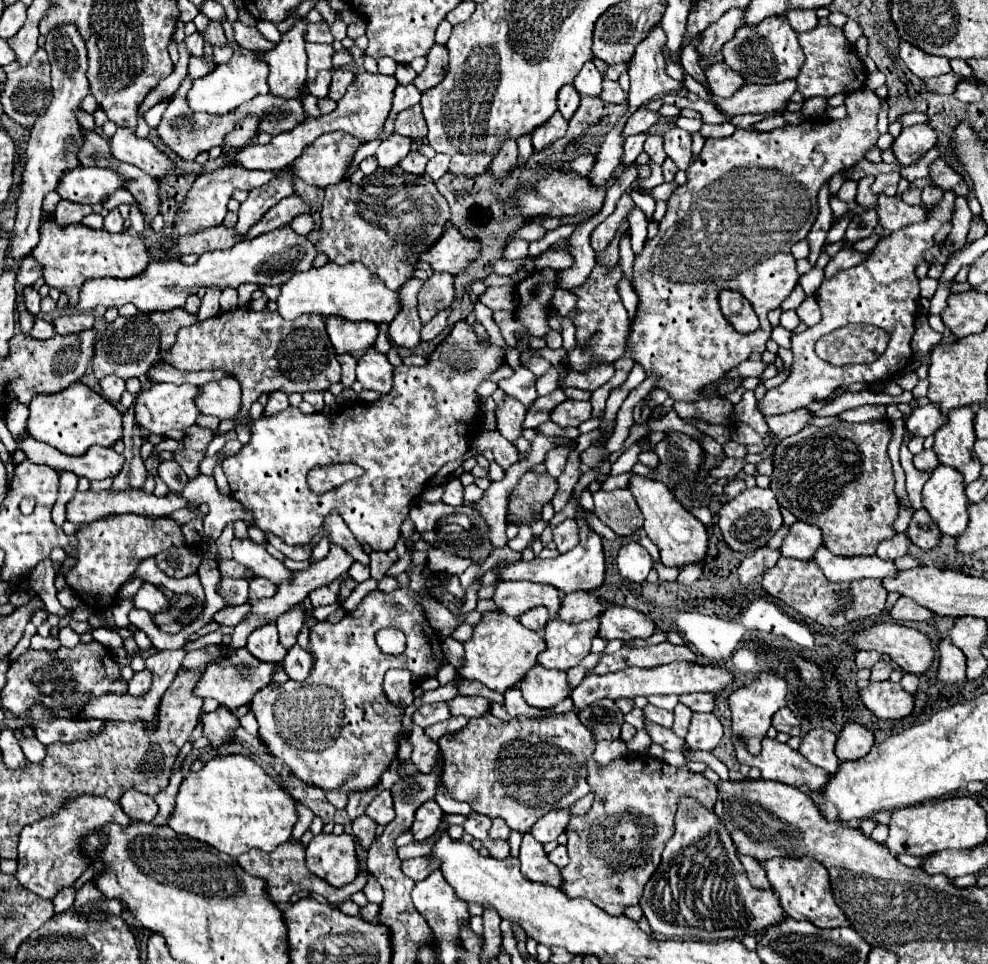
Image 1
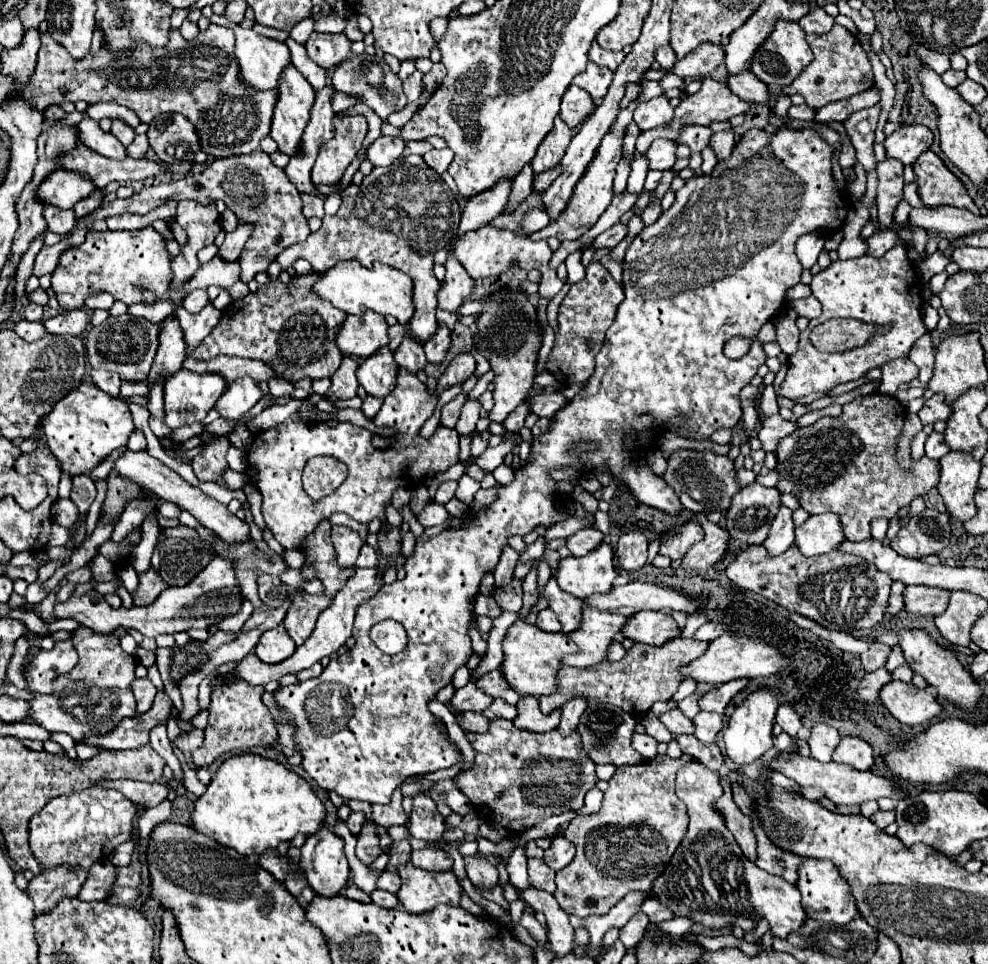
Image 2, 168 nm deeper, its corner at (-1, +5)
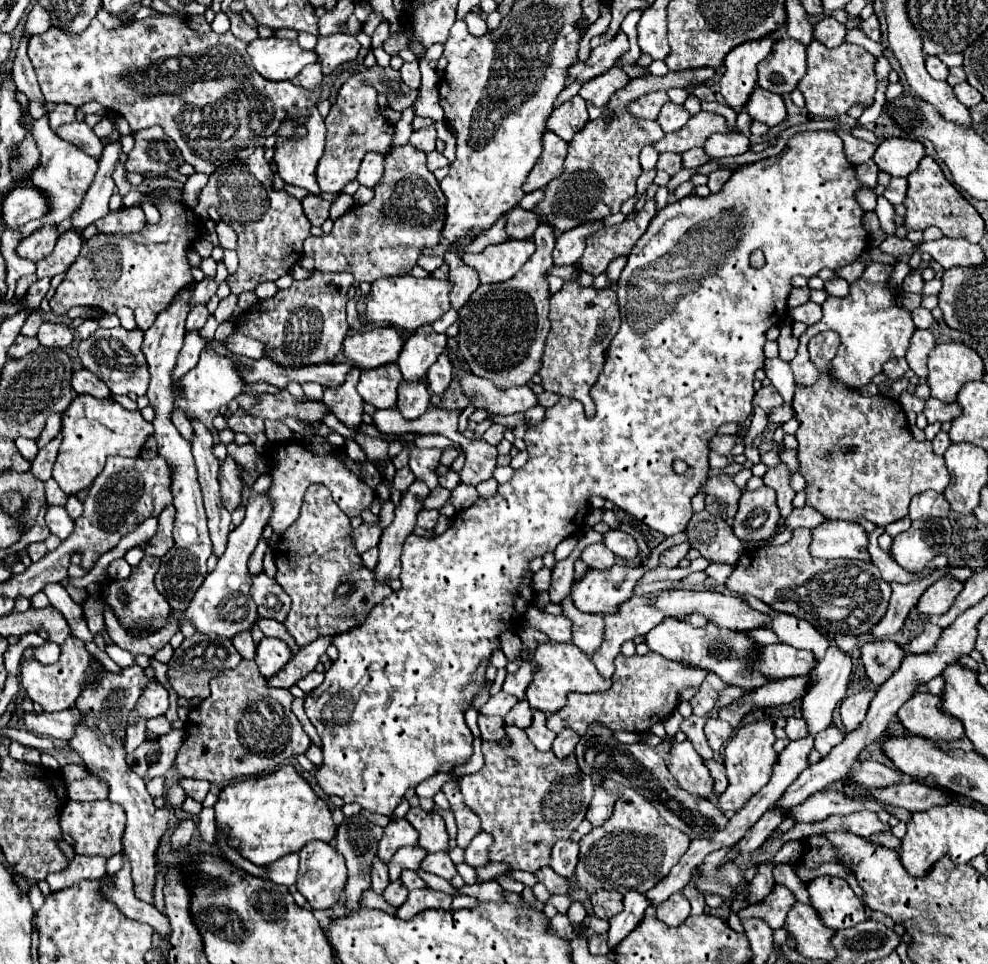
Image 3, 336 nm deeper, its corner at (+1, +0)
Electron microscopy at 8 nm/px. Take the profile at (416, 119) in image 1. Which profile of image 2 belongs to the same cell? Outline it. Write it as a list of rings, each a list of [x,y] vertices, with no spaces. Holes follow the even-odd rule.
[[[441,62],[433,64],[433,68],[423,76],[423,92],[433,92],[445,78],[445,66]]]

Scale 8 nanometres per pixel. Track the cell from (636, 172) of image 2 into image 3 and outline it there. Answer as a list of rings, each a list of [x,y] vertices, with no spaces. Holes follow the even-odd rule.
[[[645,145],[641,149],[641,167],[643,167],[643,171],[653,169],[655,163],[657,163],[657,157],[659,157],[659,153],[653,149],[653,145]]]

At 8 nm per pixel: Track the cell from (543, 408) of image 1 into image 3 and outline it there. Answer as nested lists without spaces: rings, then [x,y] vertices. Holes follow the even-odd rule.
[[[491,425],[491,427],[483,433],[483,439],[485,439],[489,445],[497,447],[499,441],[503,439],[503,433],[505,433],[505,431],[507,431],[507,427],[503,427],[503,425]]]

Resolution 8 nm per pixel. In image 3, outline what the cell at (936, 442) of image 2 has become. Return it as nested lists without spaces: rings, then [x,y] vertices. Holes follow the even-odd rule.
[[[939,431],[939,433],[937,433],[937,437],[933,439],[933,449],[935,449],[935,453],[937,453],[937,455],[943,455],[943,453],[947,451],[947,447],[949,447],[949,445],[951,445],[949,433]]]

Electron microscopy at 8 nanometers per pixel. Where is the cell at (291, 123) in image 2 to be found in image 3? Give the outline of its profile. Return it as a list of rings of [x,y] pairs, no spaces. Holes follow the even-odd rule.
[[[309,109],[309,115],[307,115],[307,123],[303,125],[307,127],[309,135],[299,139],[299,141],[291,141],[287,139],[287,135],[291,135],[297,125],[295,125],[295,119],[287,119],[281,129],[277,131],[277,149],[275,149],[275,161],[277,161],[277,169],[279,169],[279,177],[289,183],[289,185],[295,185],[295,187],[303,187],[307,189],[309,193],[313,195],[321,195],[319,191],[319,185],[317,185],[317,179],[315,179],[315,169],[317,169],[317,163],[319,159],[323,157],[323,149],[325,149],[325,123],[323,123],[323,117],[319,115],[317,109]]]

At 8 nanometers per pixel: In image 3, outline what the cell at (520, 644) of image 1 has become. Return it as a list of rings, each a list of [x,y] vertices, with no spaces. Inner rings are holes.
[[[543,643],[535,651],[529,653],[529,659],[537,663],[537,673],[533,683],[527,687],[525,697],[535,711],[543,713],[555,713],[567,703],[569,693],[597,693],[597,691],[607,691],[611,687],[611,679],[603,679],[591,659],[579,651],[573,643]]]

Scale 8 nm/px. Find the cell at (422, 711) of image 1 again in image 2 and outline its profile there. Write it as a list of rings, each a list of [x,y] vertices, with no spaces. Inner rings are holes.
[[[469,682],[467,686],[455,690],[453,698],[447,702],[447,708],[455,708],[459,712],[465,712],[465,710],[475,710],[475,712],[481,712],[485,710],[489,704],[491,704],[491,696],[483,694],[473,682]]]

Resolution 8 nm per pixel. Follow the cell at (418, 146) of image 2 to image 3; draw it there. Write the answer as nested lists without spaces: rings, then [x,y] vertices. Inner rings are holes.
[[[425,127],[425,129],[419,129],[411,135],[411,145],[423,153],[429,153],[435,149],[435,139],[437,139],[437,131],[435,127]]]

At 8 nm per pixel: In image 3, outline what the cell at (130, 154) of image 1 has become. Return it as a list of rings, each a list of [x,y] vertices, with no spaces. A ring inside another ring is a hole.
[[[71,121],[65,123],[63,127],[59,127],[59,131],[55,131],[61,139],[77,145],[79,149],[83,149],[87,155],[99,159],[99,155],[103,153],[103,145],[101,139],[93,133],[93,129],[85,123],[85,121]]]

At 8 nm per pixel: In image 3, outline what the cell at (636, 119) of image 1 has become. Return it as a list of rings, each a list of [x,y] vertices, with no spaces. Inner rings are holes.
[[[665,103],[663,109],[659,111],[657,123],[661,125],[661,129],[665,133],[673,133],[673,131],[679,131],[687,123],[687,119],[691,119],[691,115],[689,115],[689,111],[683,105]]]

